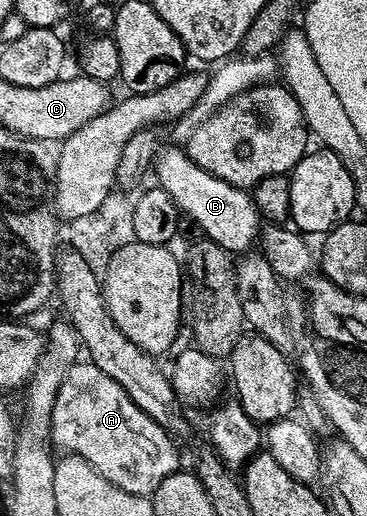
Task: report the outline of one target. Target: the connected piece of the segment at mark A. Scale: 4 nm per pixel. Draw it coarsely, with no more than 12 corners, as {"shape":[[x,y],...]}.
{"shape":[[77,360],[50,441],[116,487],[151,496],[175,441],[98,367]]}

